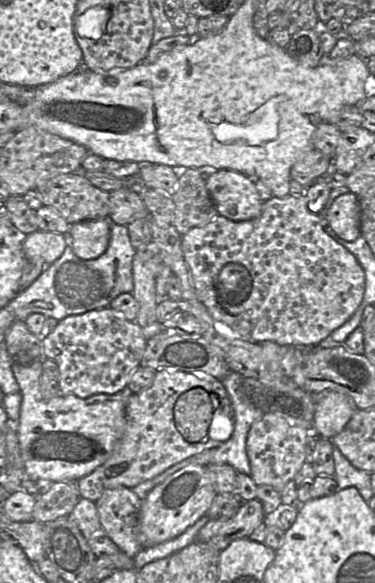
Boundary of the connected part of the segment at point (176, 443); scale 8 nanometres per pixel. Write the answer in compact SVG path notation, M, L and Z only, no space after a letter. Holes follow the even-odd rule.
M172 370L155 372L152 384L140 393L131 394L125 409L126 426L115 443L110 457L90 474L76 481L81 498L95 503L106 489L126 487L132 489L138 484L153 479L171 466L206 450L216 448L227 441L234 430L232 402L225 387L212 376L198 377L192 373ZM192 388L203 388L213 401L214 414L209 439L189 443L179 433L174 422L174 406L178 397Z

